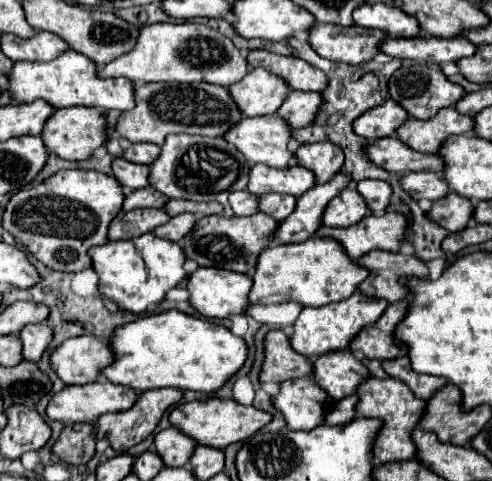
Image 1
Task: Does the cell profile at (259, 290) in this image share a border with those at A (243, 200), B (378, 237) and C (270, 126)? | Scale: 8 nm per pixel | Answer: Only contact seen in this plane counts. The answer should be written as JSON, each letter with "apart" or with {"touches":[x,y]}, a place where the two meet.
{"A":"apart","B":{"touches":[340,246]},"C":"apart"}

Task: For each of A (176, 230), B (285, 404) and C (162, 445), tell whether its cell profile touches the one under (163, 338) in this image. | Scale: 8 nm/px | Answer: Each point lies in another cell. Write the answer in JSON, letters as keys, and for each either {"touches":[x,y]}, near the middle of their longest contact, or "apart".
{"A":"apart","B":"apart","C":"apart"}

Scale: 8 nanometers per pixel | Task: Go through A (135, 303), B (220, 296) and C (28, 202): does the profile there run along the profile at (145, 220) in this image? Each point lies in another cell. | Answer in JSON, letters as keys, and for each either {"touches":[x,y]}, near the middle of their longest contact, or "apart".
{"A":{"touches":[131,238]},"B":"apart","C":{"touches":[109,224]}}

